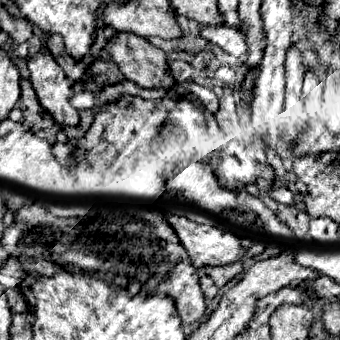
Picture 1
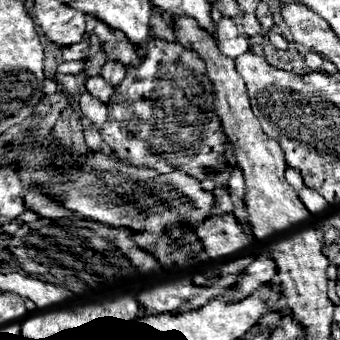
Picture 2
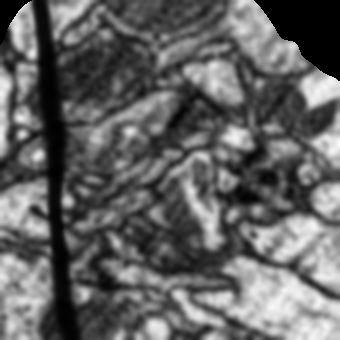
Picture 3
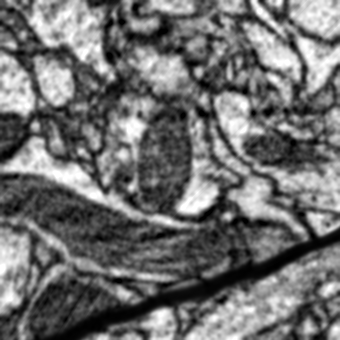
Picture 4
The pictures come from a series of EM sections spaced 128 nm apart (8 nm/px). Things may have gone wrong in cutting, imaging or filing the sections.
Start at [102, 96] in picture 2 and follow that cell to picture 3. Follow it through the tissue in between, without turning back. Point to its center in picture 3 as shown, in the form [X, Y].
[226, 183]

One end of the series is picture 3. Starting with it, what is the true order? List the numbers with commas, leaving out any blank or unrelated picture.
3, 2, 4, 1

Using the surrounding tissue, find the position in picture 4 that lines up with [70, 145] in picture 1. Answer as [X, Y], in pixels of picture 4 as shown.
[87, 149]

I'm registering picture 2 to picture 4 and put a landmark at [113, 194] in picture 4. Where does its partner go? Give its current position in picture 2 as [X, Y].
[123, 148]

